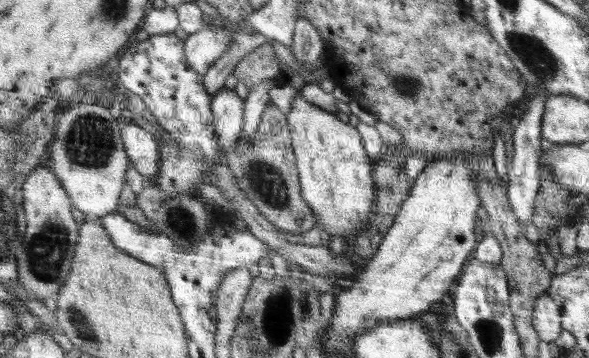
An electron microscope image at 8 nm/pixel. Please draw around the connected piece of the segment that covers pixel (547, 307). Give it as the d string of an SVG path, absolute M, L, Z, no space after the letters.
M547 292L536 297L533 327L541 341L555 342L562 333L560 306Z

